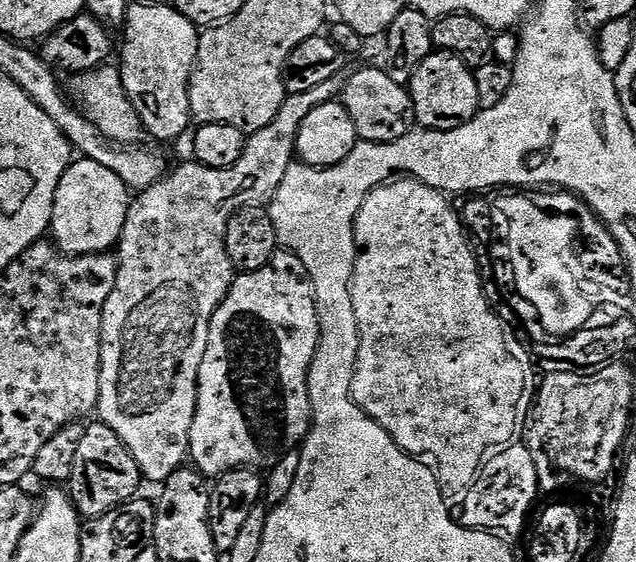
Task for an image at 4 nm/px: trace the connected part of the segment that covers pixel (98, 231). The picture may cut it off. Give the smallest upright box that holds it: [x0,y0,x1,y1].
[51,159,130,257]

